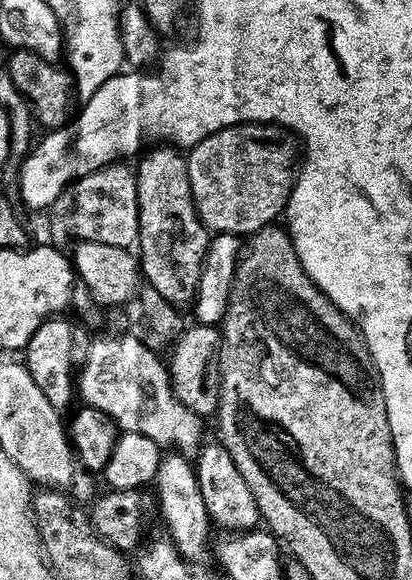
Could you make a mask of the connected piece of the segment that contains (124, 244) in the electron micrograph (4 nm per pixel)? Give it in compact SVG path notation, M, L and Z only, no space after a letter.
M113 162L98 171L90 172L74 180L72 185L66 188L64 192L62 192L59 199L56 200L55 203L51 205L52 212L54 211L53 220L55 223L57 223L57 232L59 235L74 236L73 240L77 242L83 240L90 240L91 242L106 243L107 246L117 246L126 249L130 247L131 242L134 243L134 241L137 240L137 177L132 167L124 168L124 166L121 164L124 163Z

